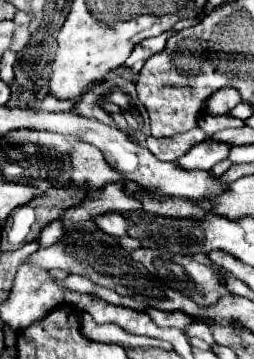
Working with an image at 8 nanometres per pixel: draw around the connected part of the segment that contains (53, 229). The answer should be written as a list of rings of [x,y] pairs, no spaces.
[[[52,221],[52,223],[46,225],[46,229],[42,229],[42,233],[40,233],[40,239],[38,239],[40,249],[54,245],[62,235],[64,235],[64,225],[62,225],[62,221]]]

